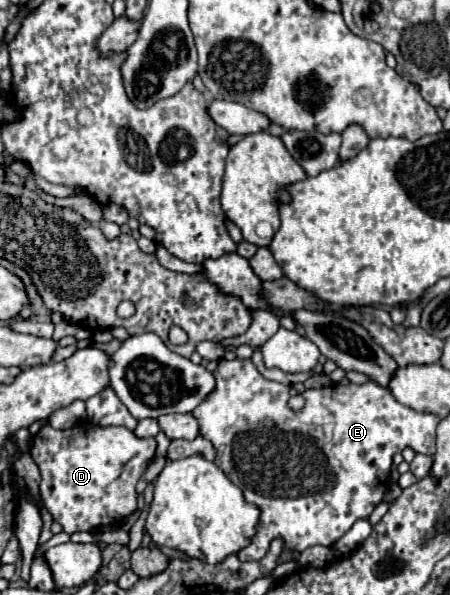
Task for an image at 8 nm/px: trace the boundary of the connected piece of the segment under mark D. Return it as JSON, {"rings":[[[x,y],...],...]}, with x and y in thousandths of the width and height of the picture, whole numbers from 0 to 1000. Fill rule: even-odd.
{"rings":[[[107,711],[76,734],[67,768],[80,775],[93,808],[89,832],[151,899],[173,892],[209,896],[218,886],[271,879],[302,859],[302,812],[320,798],[347,758],[347,741],[307,738],[280,718],[169,714],[129,724]]]}

